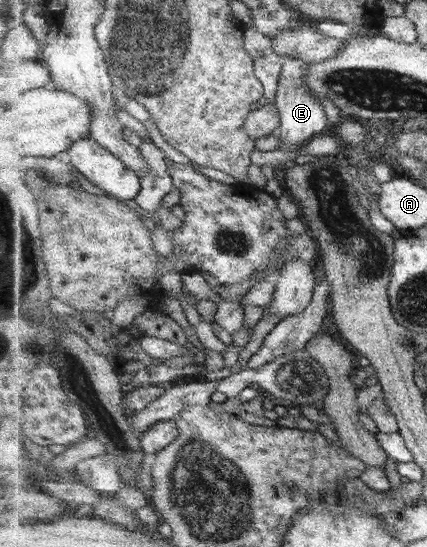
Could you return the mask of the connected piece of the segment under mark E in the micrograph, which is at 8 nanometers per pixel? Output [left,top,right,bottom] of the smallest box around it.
[275,56,330,149]

